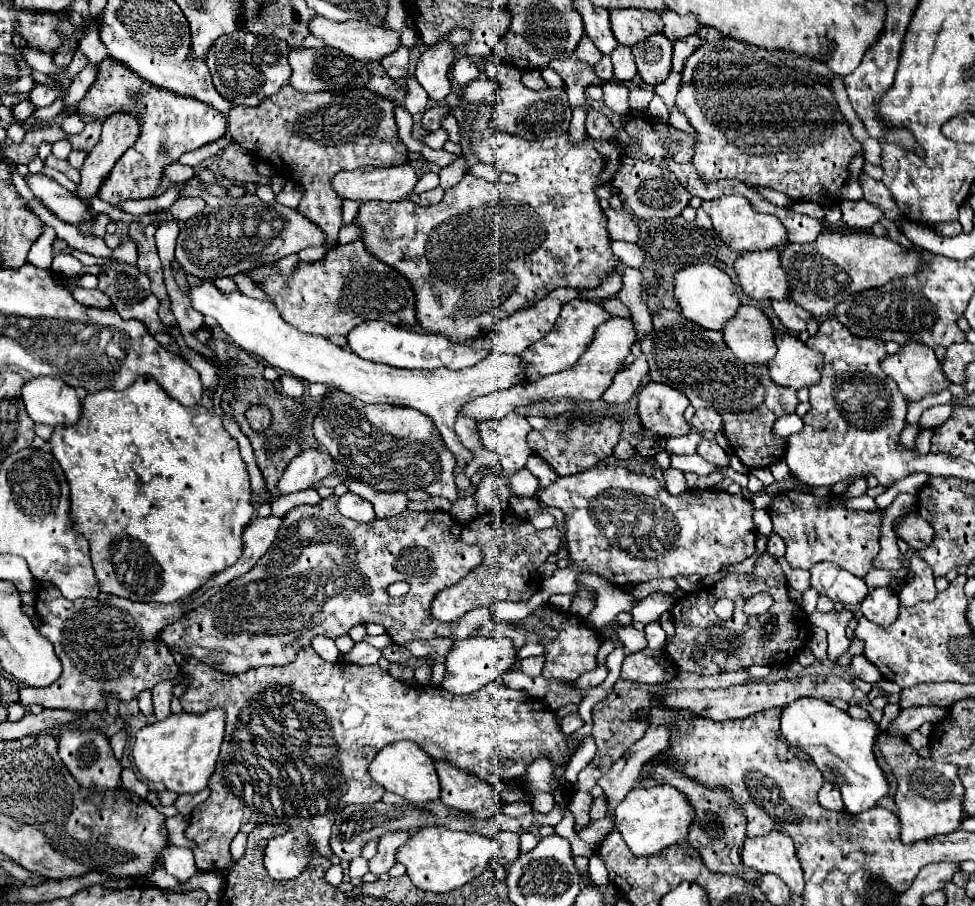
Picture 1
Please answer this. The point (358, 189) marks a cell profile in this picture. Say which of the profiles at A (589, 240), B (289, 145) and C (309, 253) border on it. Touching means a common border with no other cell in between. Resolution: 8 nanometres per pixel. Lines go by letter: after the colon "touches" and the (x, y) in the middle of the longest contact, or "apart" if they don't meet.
A: touches (384, 200)
B: touches (357, 169)
C: apart

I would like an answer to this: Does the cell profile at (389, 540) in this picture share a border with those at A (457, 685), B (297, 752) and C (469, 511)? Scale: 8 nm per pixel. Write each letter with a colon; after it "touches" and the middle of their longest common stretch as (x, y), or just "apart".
A: touches (477, 635)
B: touches (250, 668)
C: touches (454, 518)

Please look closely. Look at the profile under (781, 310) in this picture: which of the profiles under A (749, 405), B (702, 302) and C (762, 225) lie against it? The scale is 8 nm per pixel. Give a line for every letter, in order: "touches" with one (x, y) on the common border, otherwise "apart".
A: apart
B: apart
C: apart

